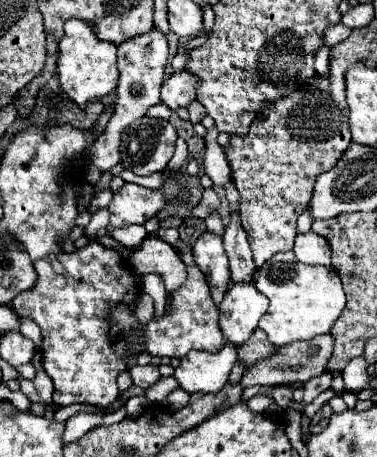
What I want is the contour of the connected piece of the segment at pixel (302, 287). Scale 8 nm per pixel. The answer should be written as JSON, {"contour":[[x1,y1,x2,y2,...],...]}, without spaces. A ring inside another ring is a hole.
{"contour":[[274,256,256,272,254,286,268,300,268,312,260,320,260,328,268,334,274,346,292,344,296,340,310,340,328,334,346,306,342,282,332,266,308,266,302,262,284,262]]}

